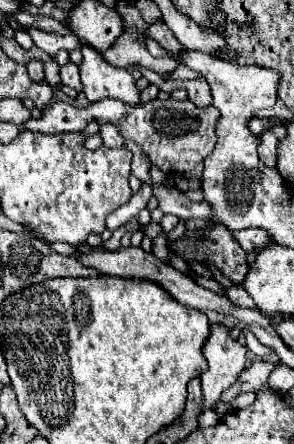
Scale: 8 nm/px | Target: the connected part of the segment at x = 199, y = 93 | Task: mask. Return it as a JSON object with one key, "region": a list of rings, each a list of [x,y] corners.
{"region":[[[201,78],[201,80],[159,80],[157,82],[161,90],[175,90],[175,88],[185,88],[189,92],[189,100],[199,106],[199,108],[207,108],[211,104],[211,88],[209,84]]]}

